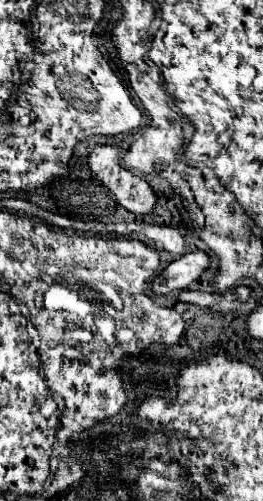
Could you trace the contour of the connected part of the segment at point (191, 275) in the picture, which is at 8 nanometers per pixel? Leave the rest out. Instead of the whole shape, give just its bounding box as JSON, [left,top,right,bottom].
[152,252,210,294]

